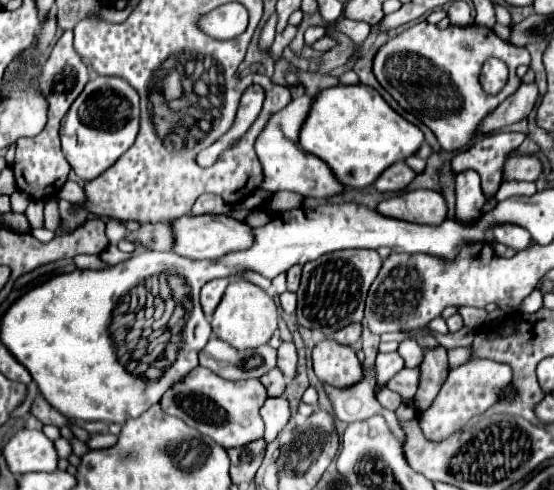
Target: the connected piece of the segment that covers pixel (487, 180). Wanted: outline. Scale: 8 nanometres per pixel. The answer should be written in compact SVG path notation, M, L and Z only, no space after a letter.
M498 133L478 139L470 149L458 153L452 159L452 169L456 173L474 169L482 179L482 189L486 197L494 197L500 187L502 167L510 151L514 151L526 135L522 133Z

